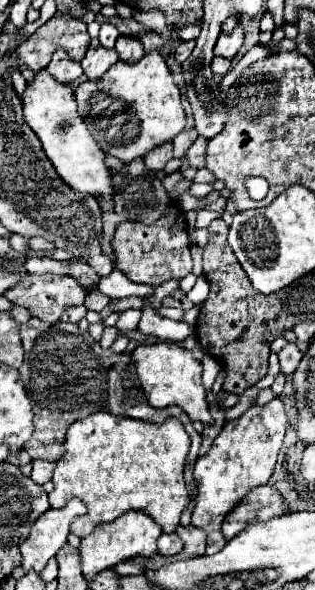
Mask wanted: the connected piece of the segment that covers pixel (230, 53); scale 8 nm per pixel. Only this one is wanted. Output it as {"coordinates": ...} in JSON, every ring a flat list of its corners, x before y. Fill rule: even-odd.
{"coordinates":[[237,23,231,33,221,33,219,35,219,39,215,43,215,55,233,59,239,53,239,49,243,45,243,39,245,39,245,29,243,29,241,23]]}

